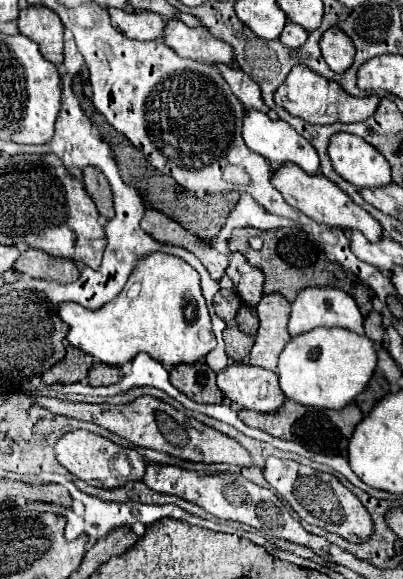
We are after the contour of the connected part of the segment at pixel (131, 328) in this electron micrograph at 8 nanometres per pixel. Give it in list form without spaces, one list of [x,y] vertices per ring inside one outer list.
[[[154,252],[152,256],[140,260],[140,264],[136,264],[136,272],[132,272],[132,278],[128,278],[124,290],[112,302],[104,304],[100,310],[92,312],[80,308],[80,304],[76,302],[68,302],[60,306],[60,318],[70,326],[66,338],[72,346],[84,350],[86,354],[94,356],[102,364],[110,364],[110,366],[122,366],[124,362],[130,362],[140,352],[150,354],[154,360],[166,366],[194,364],[216,346],[216,338],[210,330],[210,314],[206,308],[206,300],[200,292],[198,272],[184,260],[160,252]]]

